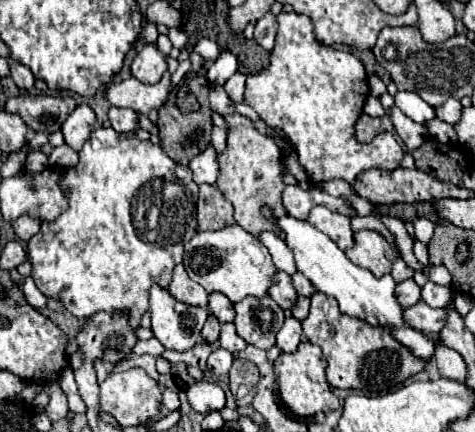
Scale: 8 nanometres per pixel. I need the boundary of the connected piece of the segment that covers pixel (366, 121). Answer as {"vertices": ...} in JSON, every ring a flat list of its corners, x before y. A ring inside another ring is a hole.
{"vertices":[[361,114,359,122,357,122,357,140,359,142,371,142,377,136,379,130,387,130,387,132,391,132,399,140,399,136,397,136,397,132,395,132,389,116,371,118,367,114]]}

